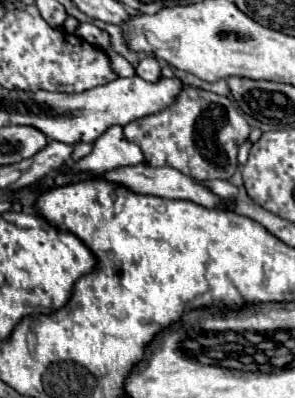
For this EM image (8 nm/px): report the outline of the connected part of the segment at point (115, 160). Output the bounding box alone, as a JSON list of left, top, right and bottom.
[71,126,143,174]

